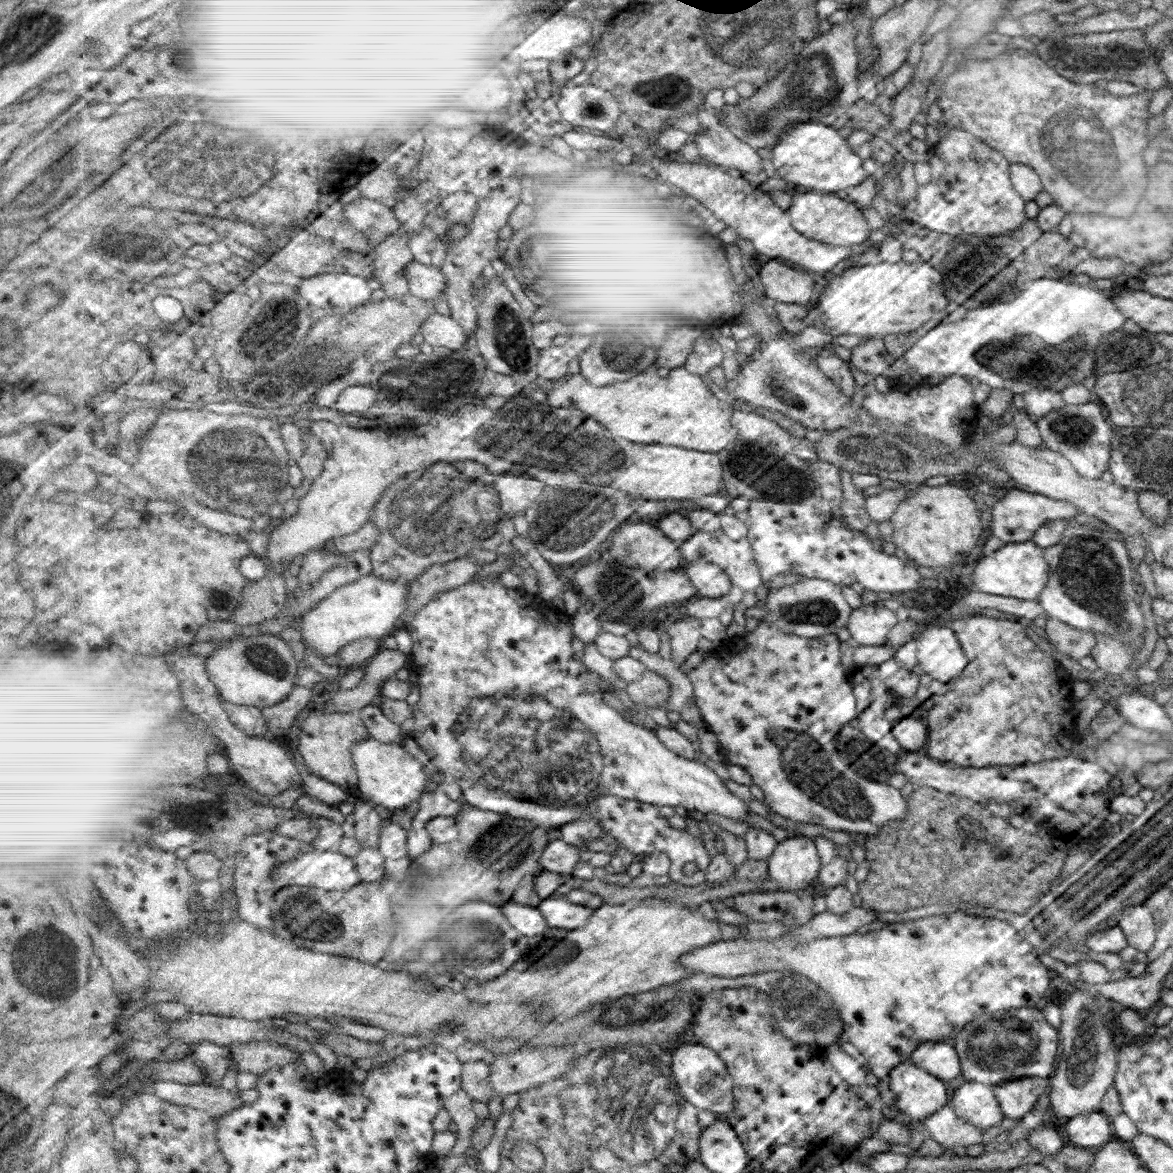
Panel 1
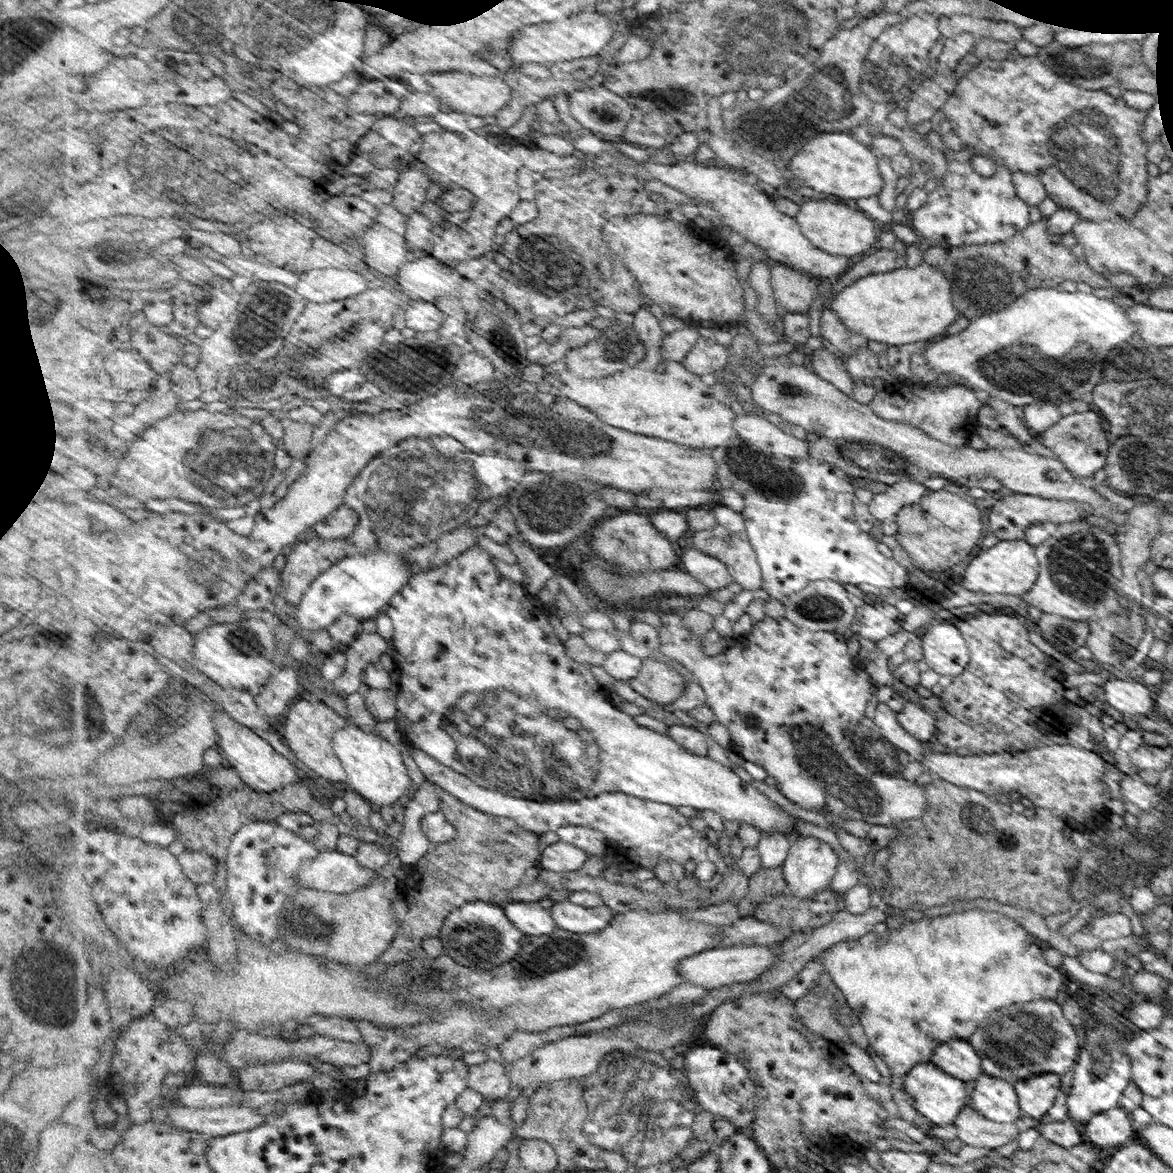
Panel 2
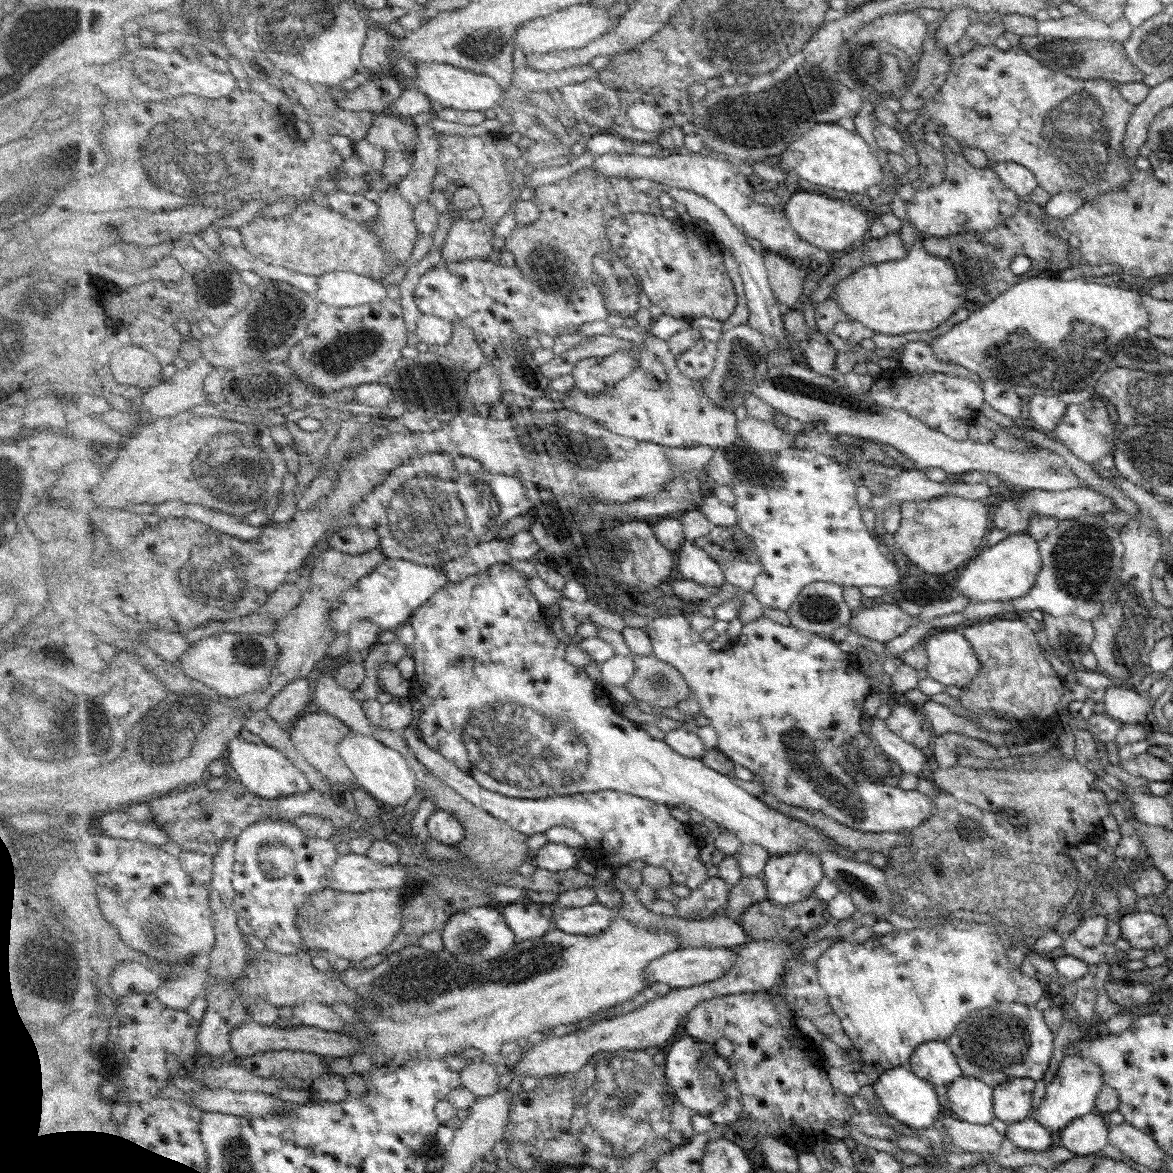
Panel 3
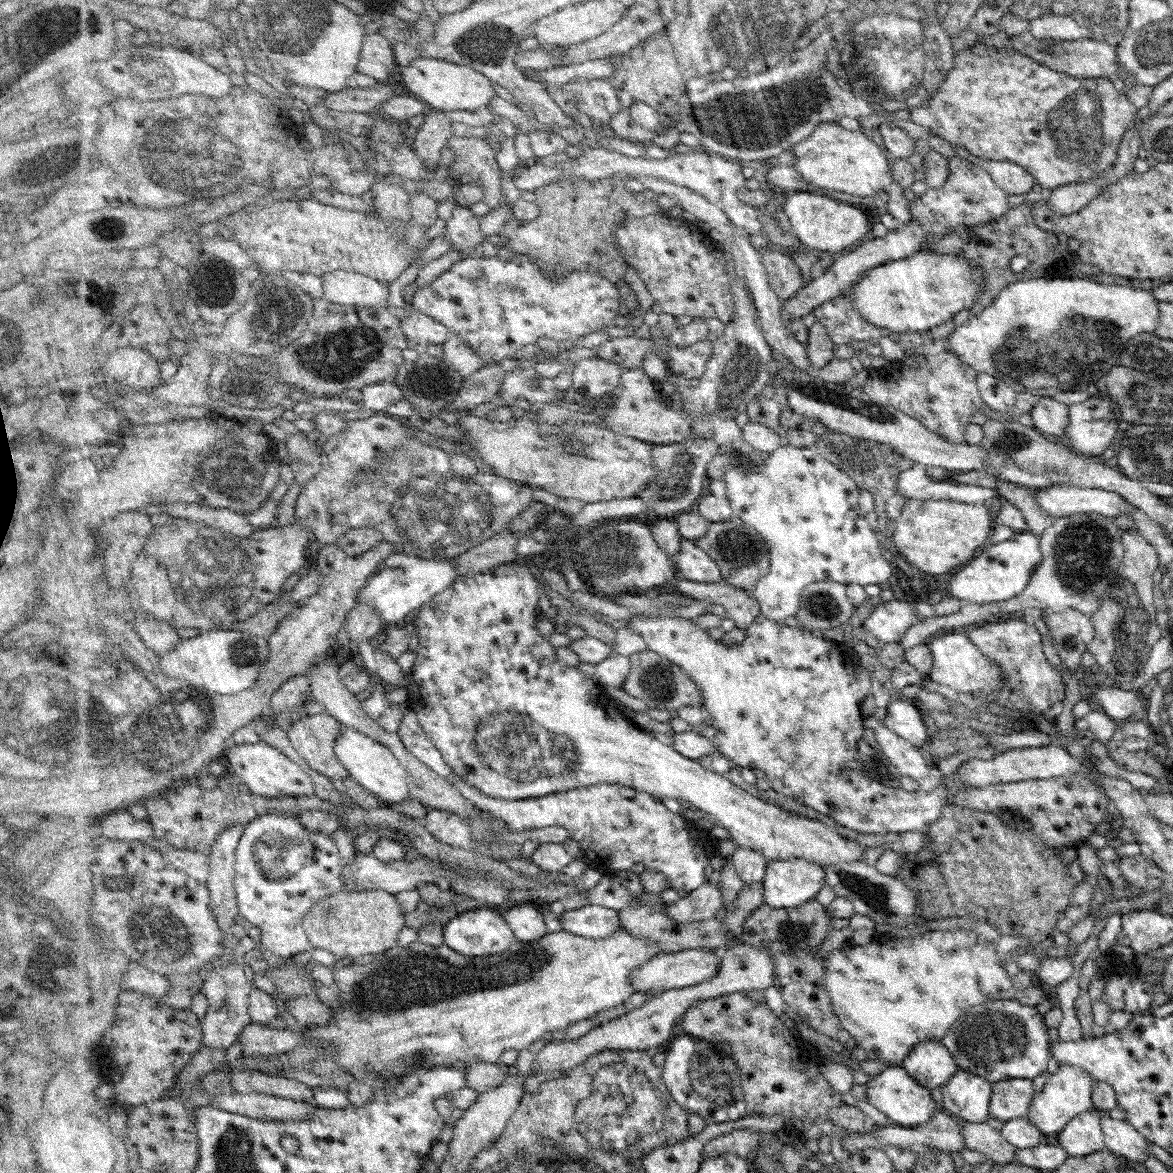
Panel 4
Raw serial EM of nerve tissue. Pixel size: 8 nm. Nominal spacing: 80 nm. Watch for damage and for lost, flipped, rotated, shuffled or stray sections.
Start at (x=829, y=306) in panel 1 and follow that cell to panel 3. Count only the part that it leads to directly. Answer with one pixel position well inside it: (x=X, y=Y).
(x=918, y=294)

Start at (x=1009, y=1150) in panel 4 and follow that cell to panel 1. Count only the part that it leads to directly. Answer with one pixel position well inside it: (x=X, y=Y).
(x=947, y=1129)

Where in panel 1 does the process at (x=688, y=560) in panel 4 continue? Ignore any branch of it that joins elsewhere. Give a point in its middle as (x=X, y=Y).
(x=714, y=582)

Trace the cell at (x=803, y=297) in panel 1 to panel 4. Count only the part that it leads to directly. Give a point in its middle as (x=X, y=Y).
(x=787, y=277)

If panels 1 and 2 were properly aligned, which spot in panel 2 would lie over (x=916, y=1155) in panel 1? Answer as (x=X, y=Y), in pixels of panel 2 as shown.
(x=937, y=1154)

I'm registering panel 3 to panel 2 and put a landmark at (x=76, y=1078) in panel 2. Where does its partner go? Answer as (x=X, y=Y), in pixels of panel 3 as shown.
(x=77, y=1050)

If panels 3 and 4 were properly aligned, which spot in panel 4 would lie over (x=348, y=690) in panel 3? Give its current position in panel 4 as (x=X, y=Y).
(x=348, y=690)

